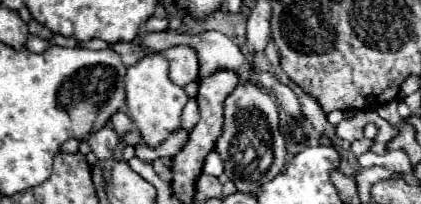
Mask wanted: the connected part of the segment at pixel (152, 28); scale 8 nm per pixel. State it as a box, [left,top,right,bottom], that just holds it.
[139,16,167,36]

